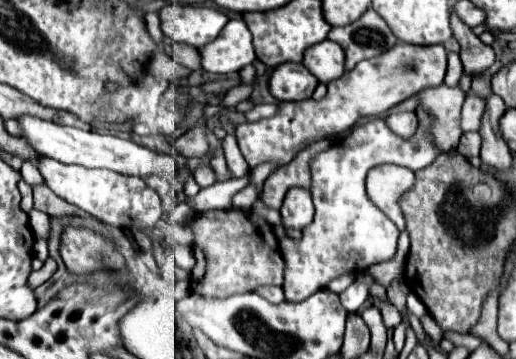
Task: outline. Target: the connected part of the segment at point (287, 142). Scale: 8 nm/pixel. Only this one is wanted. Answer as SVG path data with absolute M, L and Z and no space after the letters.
M397 42L393 50L377 58L369 58L359 62L351 72L345 72L341 78L329 82L329 92L321 100L301 100L301 102L279 102L279 112L273 118L265 118L259 122L245 122L237 126L237 144L243 158L251 168L261 162L277 162L279 166L289 164L297 150L305 146L305 142L349 130L359 118L383 114L399 102L415 96L425 88L439 86L445 78L447 70L447 52L441 44L437 46L409 46L405 42Z

